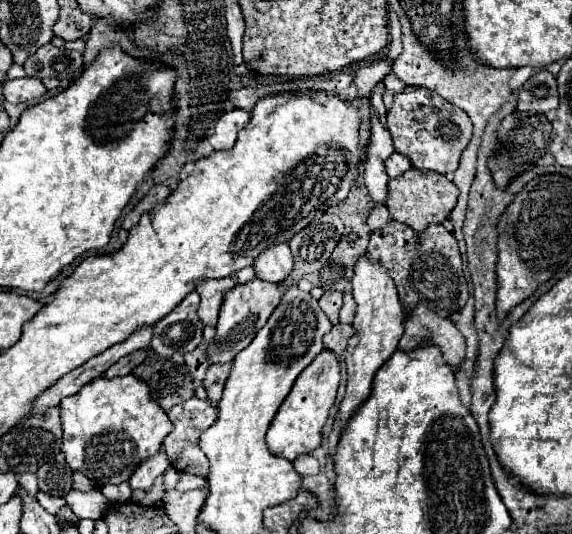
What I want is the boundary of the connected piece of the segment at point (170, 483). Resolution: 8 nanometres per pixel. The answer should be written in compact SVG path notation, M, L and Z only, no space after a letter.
M168 466L168 470L162 474L162 480L164 480L164 492L170 492L170 490L176 488L176 484L178 484L178 480L180 480L180 474L182 474L182 472L178 472L176 468Z

